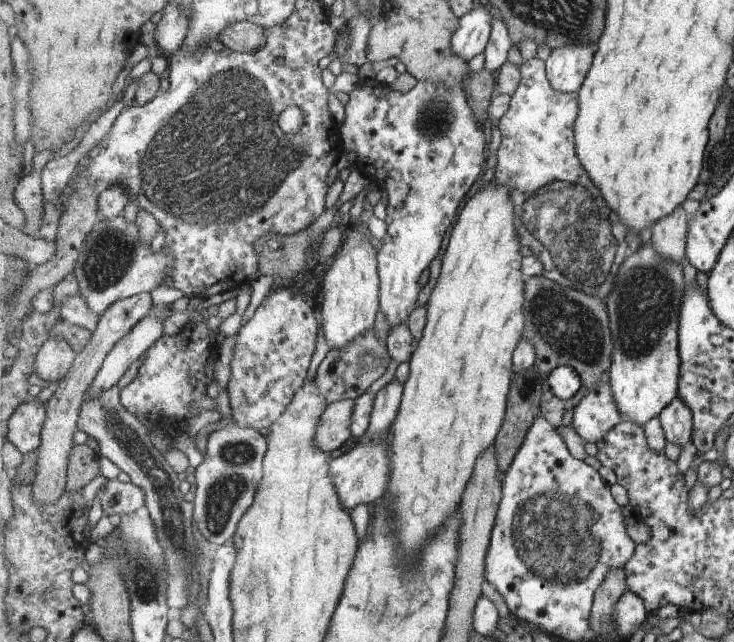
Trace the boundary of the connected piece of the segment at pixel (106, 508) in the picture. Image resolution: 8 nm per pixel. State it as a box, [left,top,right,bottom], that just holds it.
[98,479,147,517]

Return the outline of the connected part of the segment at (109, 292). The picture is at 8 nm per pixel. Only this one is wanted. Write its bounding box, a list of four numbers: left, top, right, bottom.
[73,214,175,318]

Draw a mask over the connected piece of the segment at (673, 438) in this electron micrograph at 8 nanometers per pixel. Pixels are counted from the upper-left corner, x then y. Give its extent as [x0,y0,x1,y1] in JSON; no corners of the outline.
[659,396,694,448]

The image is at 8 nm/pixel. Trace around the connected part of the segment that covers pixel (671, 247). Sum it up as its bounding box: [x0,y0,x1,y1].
[651,206,690,264]

